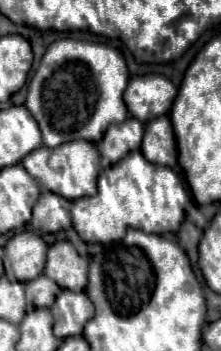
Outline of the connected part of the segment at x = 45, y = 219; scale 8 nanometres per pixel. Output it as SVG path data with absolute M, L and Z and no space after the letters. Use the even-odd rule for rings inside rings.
M43 190L39 196L39 202L35 204L35 214L31 220L31 226L39 232L59 232L71 226L71 214L69 214L71 202L65 200L59 194L53 194L49 190Z

